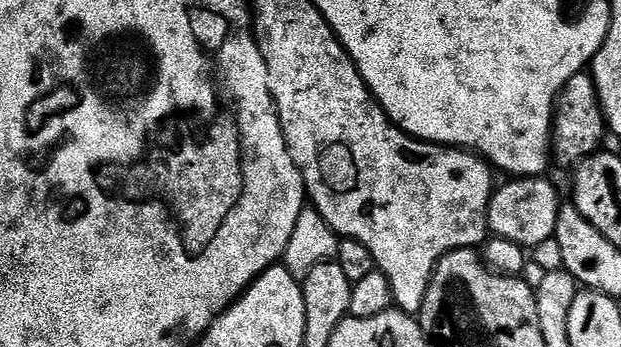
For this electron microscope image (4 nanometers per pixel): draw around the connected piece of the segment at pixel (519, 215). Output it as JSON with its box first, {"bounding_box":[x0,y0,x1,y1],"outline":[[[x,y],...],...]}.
{"bounding_box":[487,177,563,249],"outline":[[[513,177],[496,188],[489,203],[487,222],[501,239],[514,243],[517,247],[534,249],[541,242],[554,238],[557,234],[557,218],[563,200],[557,196],[549,177]]]}

